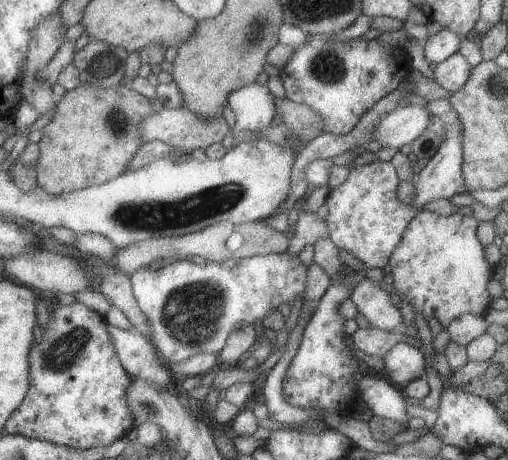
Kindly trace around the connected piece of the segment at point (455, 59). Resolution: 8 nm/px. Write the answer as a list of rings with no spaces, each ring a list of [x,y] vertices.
[[[456,52],[436,64],[433,79],[442,89],[452,94],[466,83],[471,69],[468,61]]]

